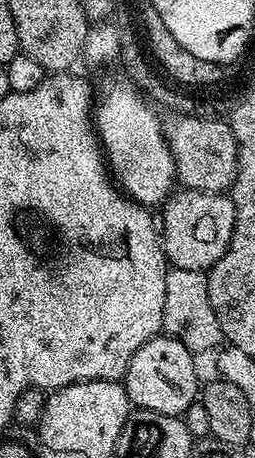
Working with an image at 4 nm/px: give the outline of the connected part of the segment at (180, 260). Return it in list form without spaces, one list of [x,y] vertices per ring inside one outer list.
[[[176,190],[164,201],[162,211],[162,247],[164,259],[171,267],[207,273],[218,262],[218,258],[226,254],[234,234],[236,217],[231,195],[223,192]]]

